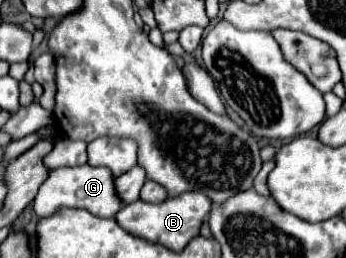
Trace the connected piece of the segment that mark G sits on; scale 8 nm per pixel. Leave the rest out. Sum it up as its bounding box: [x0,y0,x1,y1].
[35,167,121,217]

